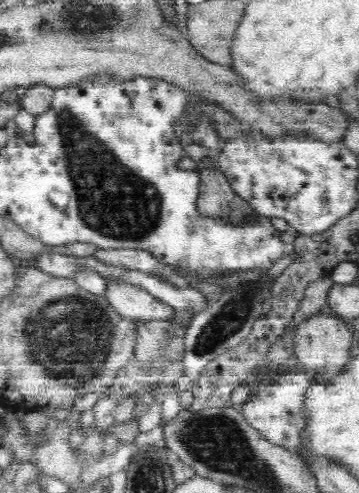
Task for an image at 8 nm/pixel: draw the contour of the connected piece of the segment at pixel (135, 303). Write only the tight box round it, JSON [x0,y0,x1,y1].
[106,279,176,322]

